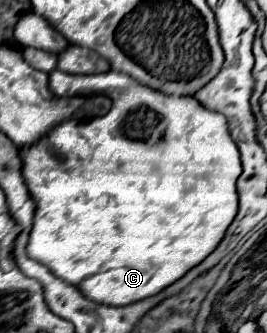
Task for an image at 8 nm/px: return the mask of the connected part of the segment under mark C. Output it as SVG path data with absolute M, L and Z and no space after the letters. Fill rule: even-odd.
M52 71L50 73L50 91L56 97L76 97L76 95L106 95L112 99L112 107L106 115L94 117L94 119L64 119L56 127L52 127L44 139L46 141L36 141L30 147L20 149L20 161L22 161L22 177L24 183L34 199L36 211L34 211L34 227L30 233L28 241L28 255L40 263L44 263L54 275L60 279L72 283L72 285L82 285L82 291L86 297L92 301L104 303L104 305L128 305L136 303L140 299L146 299L150 295L156 295L176 279L180 279L188 269L198 265L218 243L222 241L226 227L232 223L236 211L238 211L238 195L236 195L236 181L242 173L240 165L240 153L236 143L230 137L230 131L226 127L226 117L218 111L206 109L202 103L198 103L196 97L182 97L182 95L168 95L158 89L146 87L140 81L132 79L126 73L120 71L106 71L98 75L70 75L62 71Z

